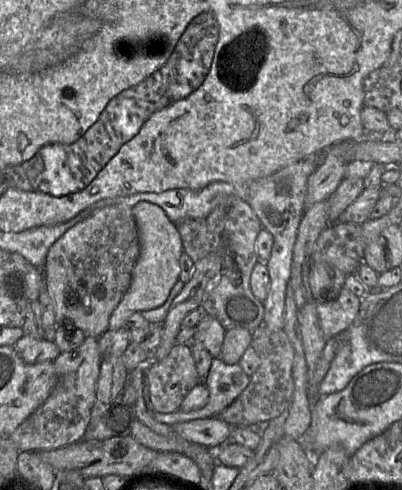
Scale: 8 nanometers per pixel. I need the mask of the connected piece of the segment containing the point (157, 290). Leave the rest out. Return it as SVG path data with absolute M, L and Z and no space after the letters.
M139 201L133 207L133 213L139 232L140 251L133 268L129 288L110 317L108 328L111 330L118 330L126 327L129 317L135 312L150 310L164 304L169 297L171 289L179 280L180 275L179 259L184 250L176 223L169 219L160 206L148 201Z

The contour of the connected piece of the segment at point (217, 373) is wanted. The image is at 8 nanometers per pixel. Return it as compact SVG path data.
M213 357L205 379L209 397L203 407L190 412L179 410L172 413L154 412L153 416L158 422L169 426L195 419L217 417L242 393L249 382L250 377L243 371L239 363L226 364L220 357Z

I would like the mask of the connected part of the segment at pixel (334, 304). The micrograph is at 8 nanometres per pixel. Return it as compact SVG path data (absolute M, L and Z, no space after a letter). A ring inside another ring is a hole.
M342 287L332 301L326 303L316 302L320 328L324 337L329 340L344 332L357 318L360 307L361 298L346 287Z

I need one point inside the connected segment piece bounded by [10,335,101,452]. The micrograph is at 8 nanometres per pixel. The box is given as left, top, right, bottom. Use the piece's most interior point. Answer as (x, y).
(63, 418)

